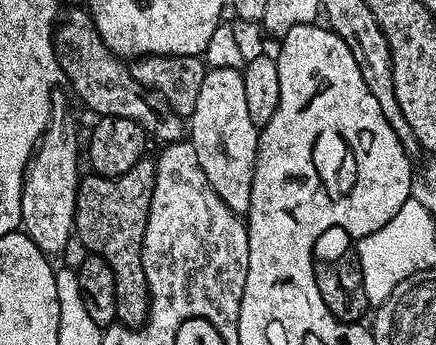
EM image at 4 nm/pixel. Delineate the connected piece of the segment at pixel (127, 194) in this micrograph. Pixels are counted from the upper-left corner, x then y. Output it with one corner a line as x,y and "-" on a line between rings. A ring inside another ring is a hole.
142,158
126,174
118,177
85,175
80,181
79,190
76,191
75,239
80,240
84,249
91,255
101,256
103,260
110,262
110,270
114,270
116,283
116,318
128,328
144,327
152,301
146,282
146,270
142,270
142,242
146,238
146,218
150,214
150,198
154,198
155,177
155,159

